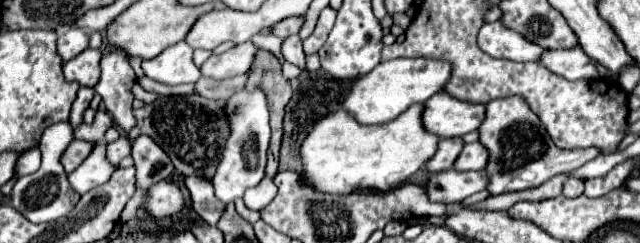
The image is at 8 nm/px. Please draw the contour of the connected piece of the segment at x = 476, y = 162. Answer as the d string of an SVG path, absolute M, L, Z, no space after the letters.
M479 142L465 144L461 154L457 156L453 168L455 170L483 170L485 162L487 162L487 156L489 156L487 150Z

